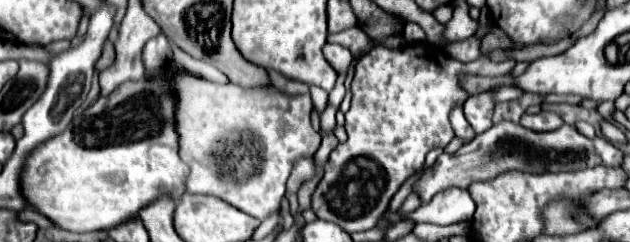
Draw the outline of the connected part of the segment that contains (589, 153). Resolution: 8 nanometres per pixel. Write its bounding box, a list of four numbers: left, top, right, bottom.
[412,122,602,202]

